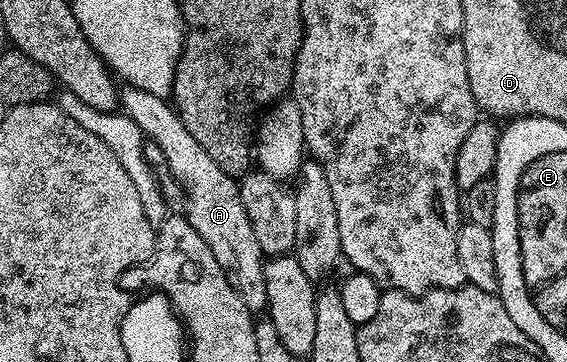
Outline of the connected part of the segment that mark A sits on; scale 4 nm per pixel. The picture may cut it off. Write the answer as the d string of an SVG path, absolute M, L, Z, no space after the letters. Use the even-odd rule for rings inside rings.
M124 85L119 88L118 103L123 114L130 116L145 137L162 149L162 157L177 188L184 195L188 194L186 218L190 225L194 225L202 241L210 245L210 253L214 253L214 261L222 265L222 273L226 273L226 281L230 281L234 293L242 297L249 311L260 313L260 310L265 310L268 307L264 276L266 256L254 238L254 229L250 229L246 209L242 209L237 180L222 173L222 169L214 165L214 157L210 157L210 153L206 153L206 149L202 149L202 145L198 145L190 133L186 133L186 125L182 125L179 113L168 99L154 97L154 93L141 87Z

